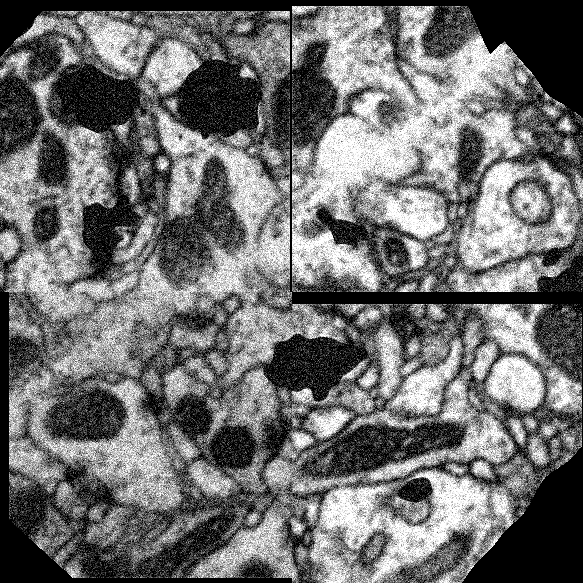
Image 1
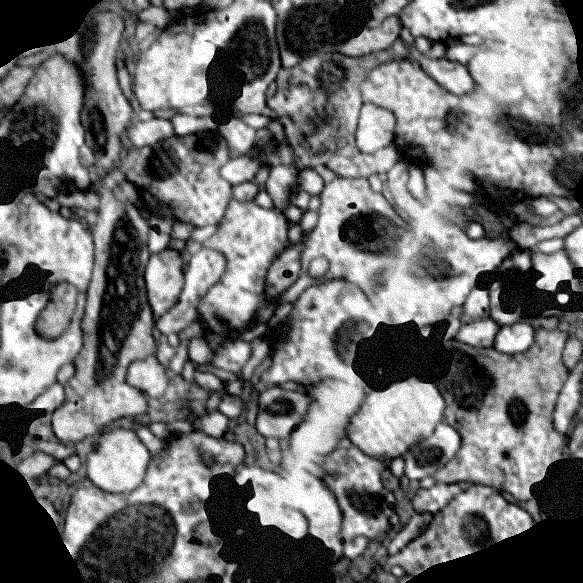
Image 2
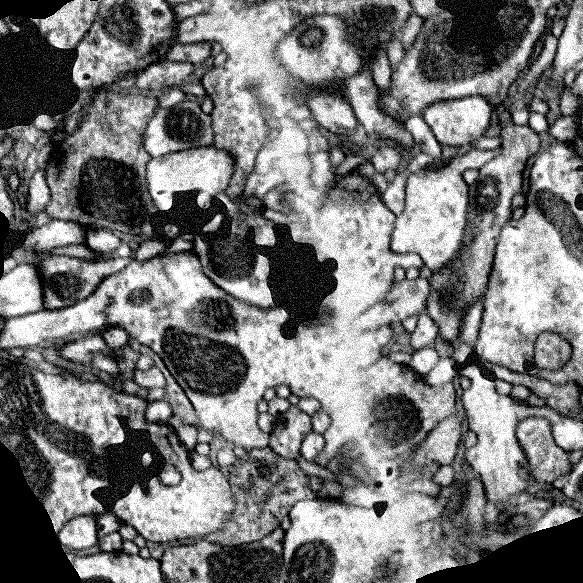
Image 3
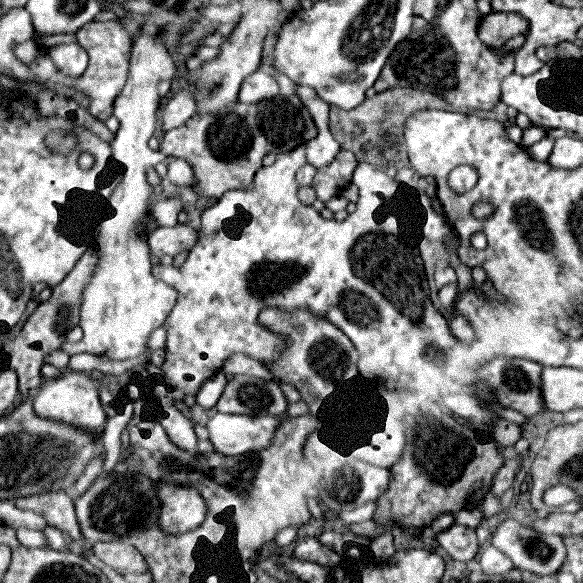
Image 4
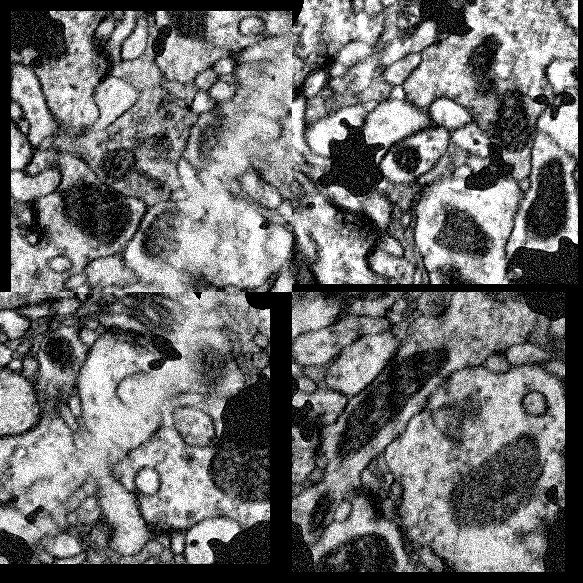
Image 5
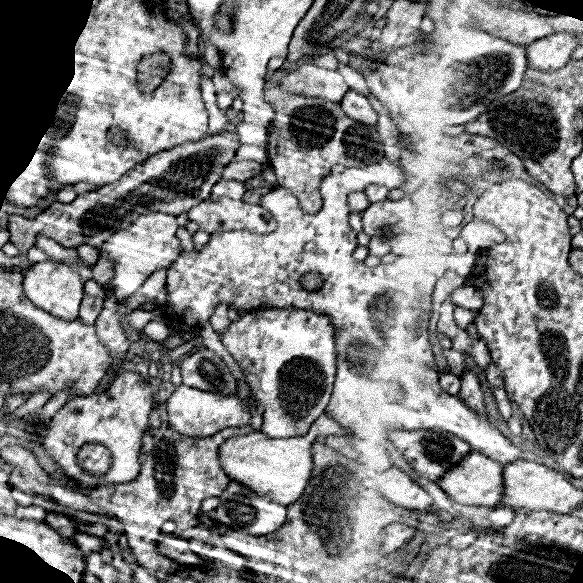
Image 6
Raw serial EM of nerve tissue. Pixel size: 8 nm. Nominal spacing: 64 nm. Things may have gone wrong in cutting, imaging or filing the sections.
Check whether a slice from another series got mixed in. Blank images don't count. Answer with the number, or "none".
none

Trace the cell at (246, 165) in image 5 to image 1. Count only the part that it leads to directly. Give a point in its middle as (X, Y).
(177, 384)

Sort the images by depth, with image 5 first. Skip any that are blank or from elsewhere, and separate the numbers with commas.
5, 2, 1, 6, 3, 4

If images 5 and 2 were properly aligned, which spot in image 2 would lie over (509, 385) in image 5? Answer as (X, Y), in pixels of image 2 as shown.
(36, 361)

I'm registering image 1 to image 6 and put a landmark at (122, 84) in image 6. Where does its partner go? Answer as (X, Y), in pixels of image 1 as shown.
(395, 556)

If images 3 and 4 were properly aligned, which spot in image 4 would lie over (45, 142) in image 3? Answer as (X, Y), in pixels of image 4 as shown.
(480, 520)

